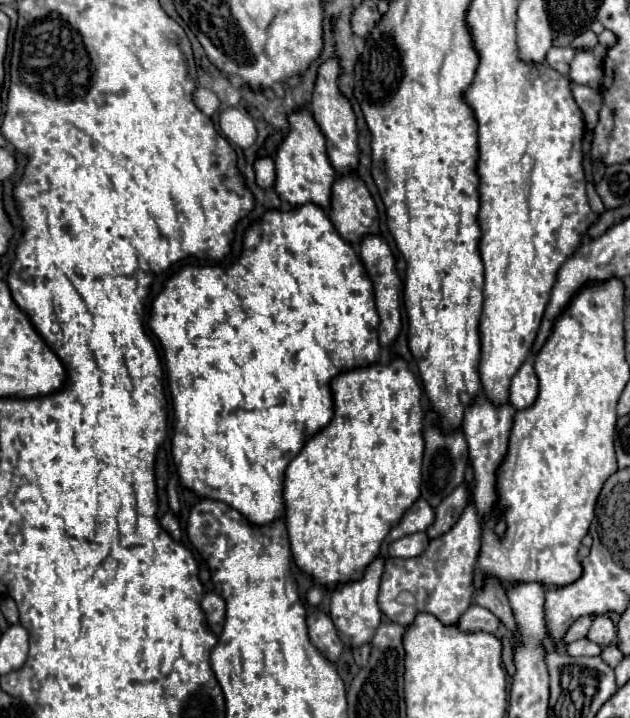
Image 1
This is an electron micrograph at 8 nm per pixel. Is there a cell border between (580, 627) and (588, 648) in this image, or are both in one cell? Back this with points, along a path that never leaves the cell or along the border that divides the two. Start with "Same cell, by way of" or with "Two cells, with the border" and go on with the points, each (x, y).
Two cells, with the border (567, 645), (574, 643), (576, 640), (586, 638)

